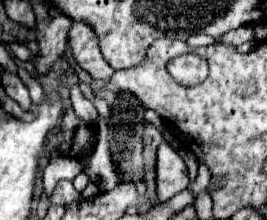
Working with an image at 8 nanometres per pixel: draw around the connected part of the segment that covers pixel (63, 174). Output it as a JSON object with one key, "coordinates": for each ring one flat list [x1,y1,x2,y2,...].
{"coordinates":[[68,156,52,158,44,168,46,194,50,194,60,180,74,180,80,172,82,172,82,164,76,158,68,158]]}

